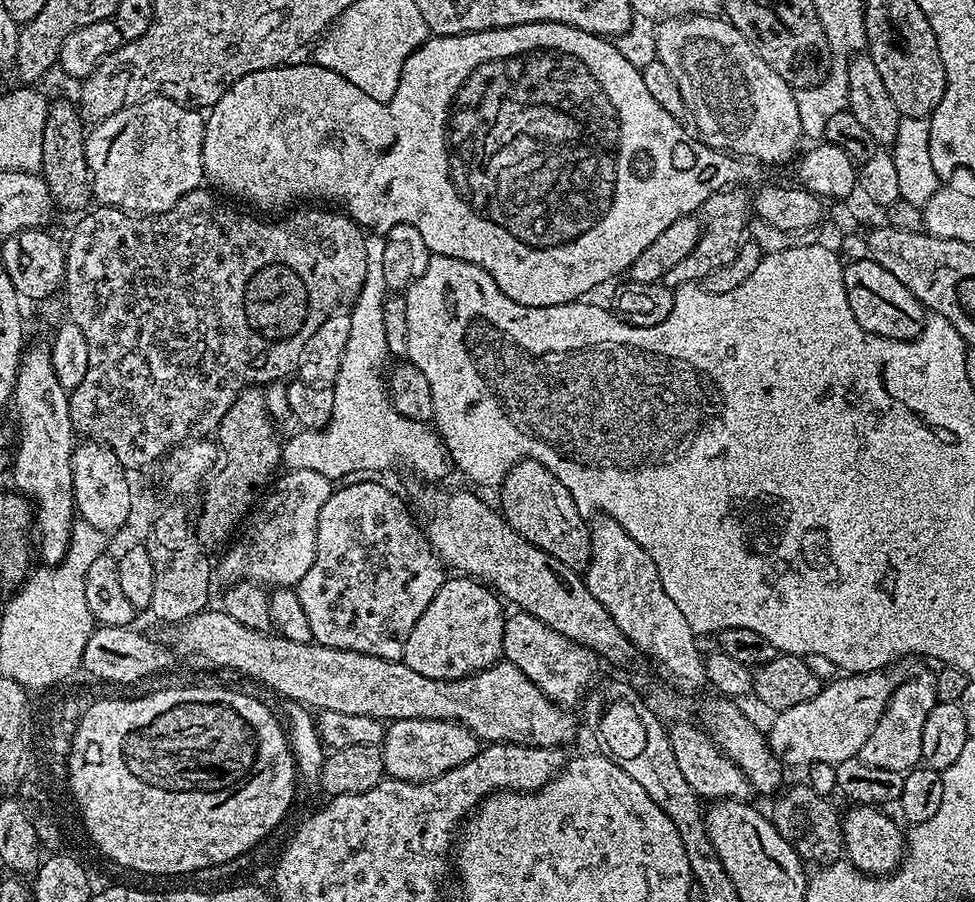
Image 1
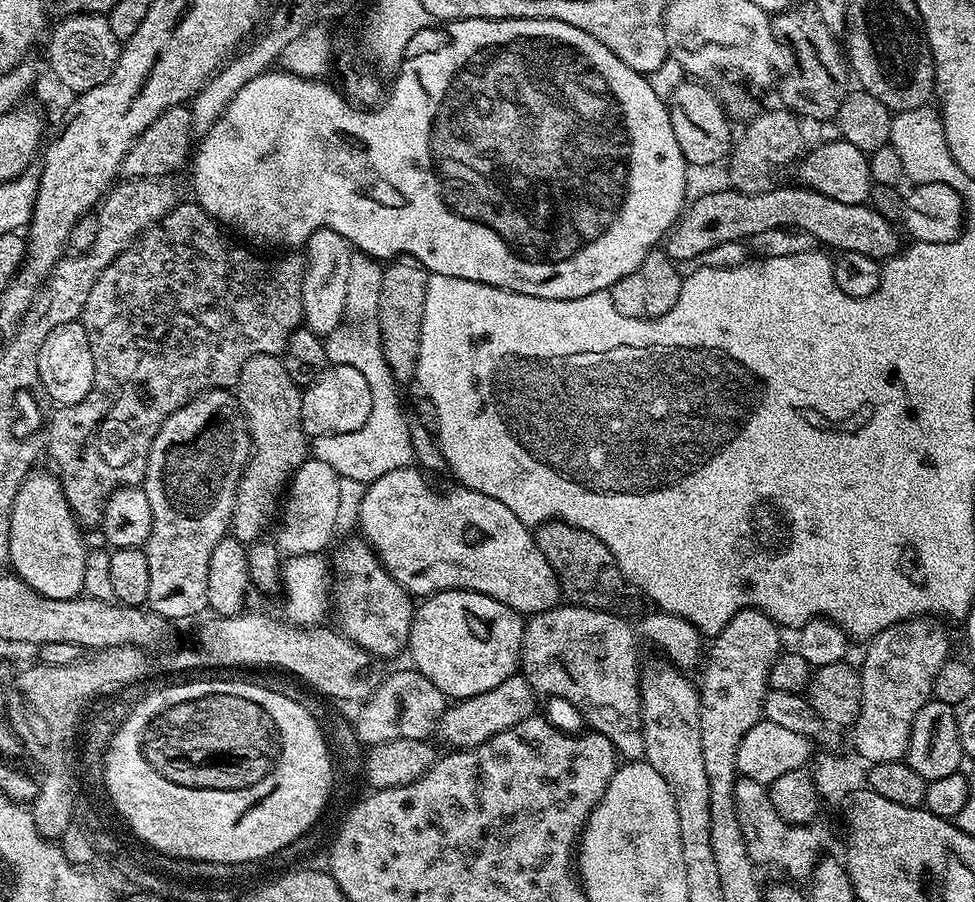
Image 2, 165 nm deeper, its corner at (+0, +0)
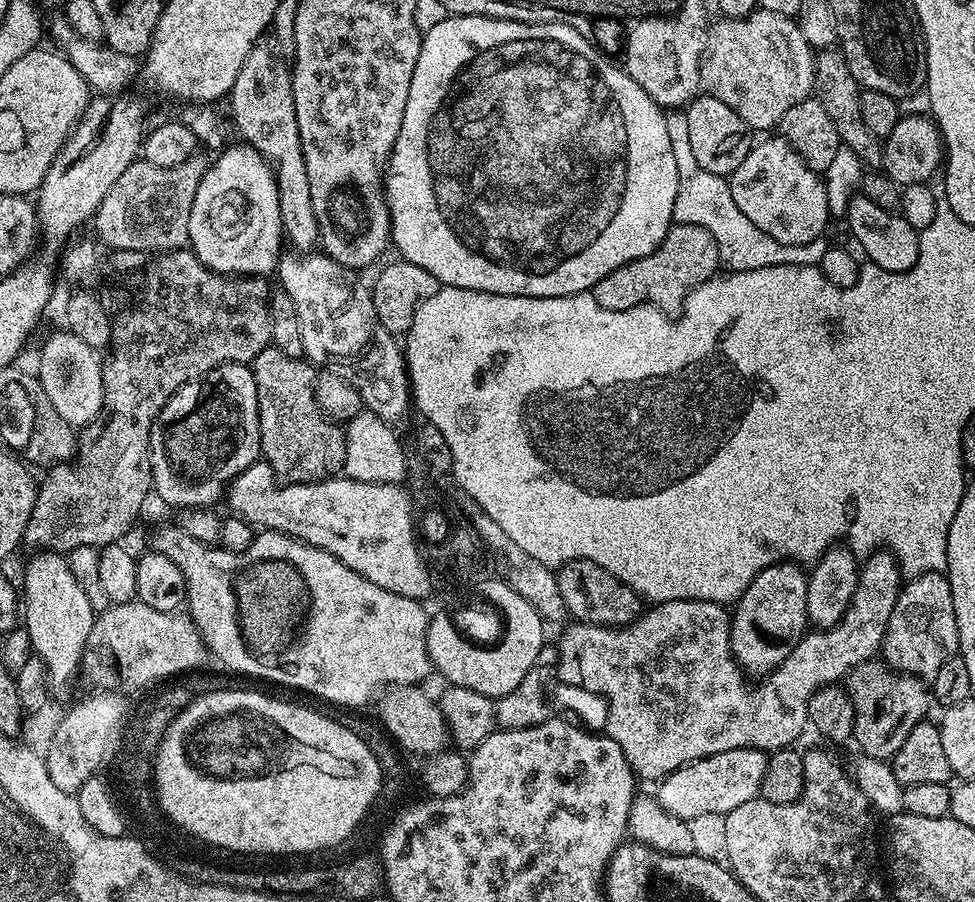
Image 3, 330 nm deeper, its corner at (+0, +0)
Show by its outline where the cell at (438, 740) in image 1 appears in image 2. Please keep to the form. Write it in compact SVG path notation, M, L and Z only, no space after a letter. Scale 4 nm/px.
M514 674L506 678L506 682L494 686L494 690L486 690L465 700L456 700L453 708L452 705L445 707L438 736L441 736L452 750L485 744L490 738L494 738L494 734L510 730L518 722L533 715L537 711L536 700L538 701L538 693L530 686L530 682L526 682L522 674Z

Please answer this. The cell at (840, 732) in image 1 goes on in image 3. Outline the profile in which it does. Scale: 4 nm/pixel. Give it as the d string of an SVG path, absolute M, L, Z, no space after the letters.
M757 748L726 750L722 754L707 756L692 764L685 764L659 781L657 788L660 789L654 793L655 799L661 808L685 822L692 822L695 816L723 817L734 810L734 806L742 806L742 802L759 797L768 758L769 753L760 752Z

